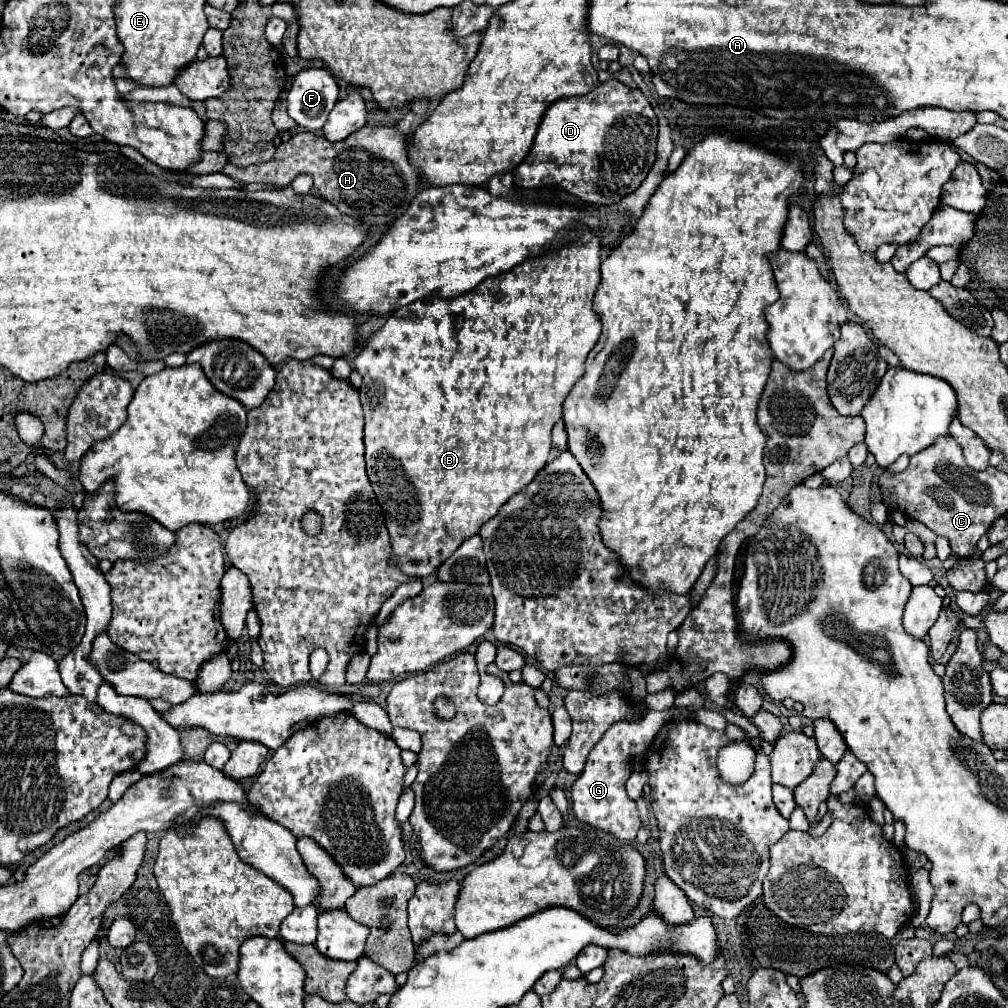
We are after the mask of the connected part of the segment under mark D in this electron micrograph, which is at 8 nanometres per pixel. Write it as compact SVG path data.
M607 79L605 83L599 83L591 93L583 97L559 99L547 109L529 155L515 171L515 183L517 187L525 189L561 187L583 203L615 205L617 201L633 193L641 185L641 181L645 181L655 161L657 135L657 117L647 97L639 89L631 89L619 79Z

